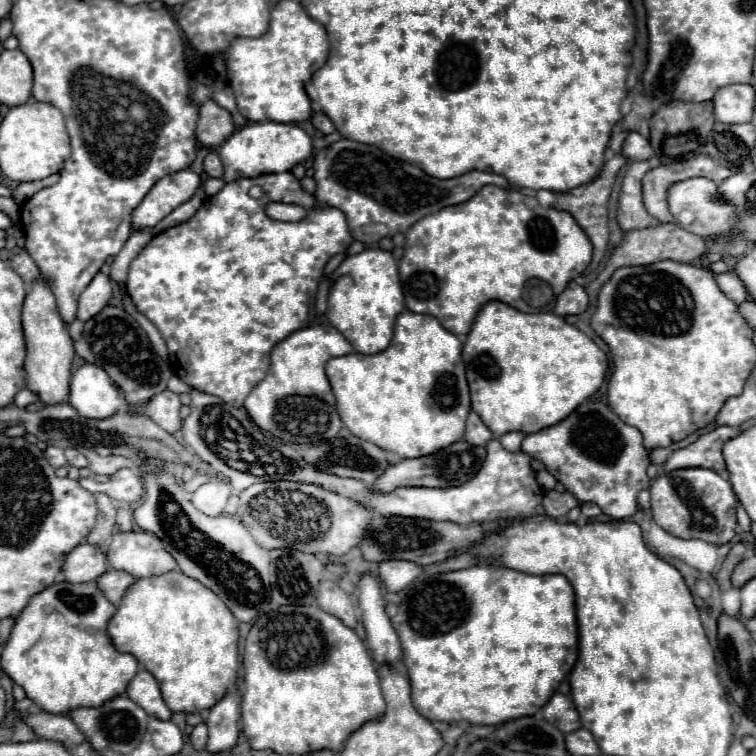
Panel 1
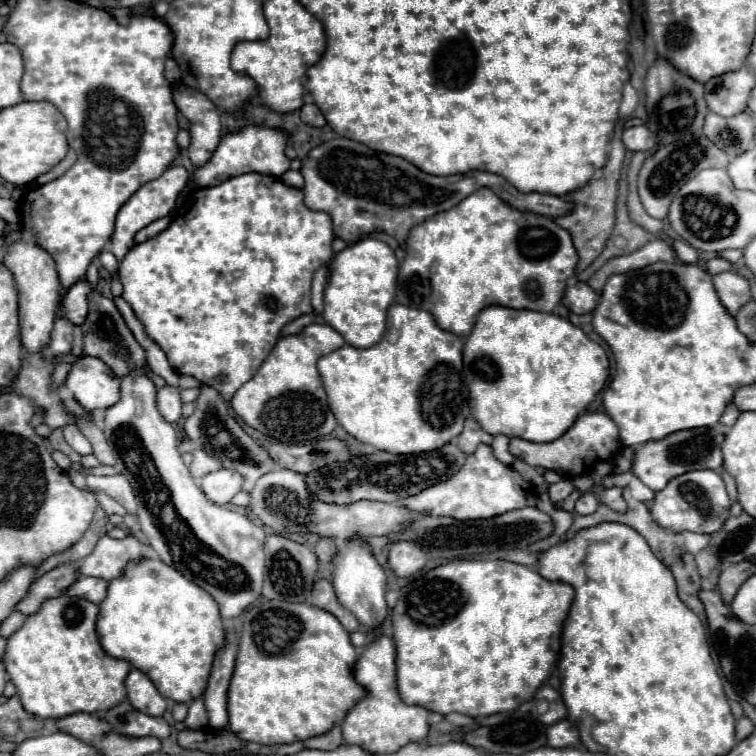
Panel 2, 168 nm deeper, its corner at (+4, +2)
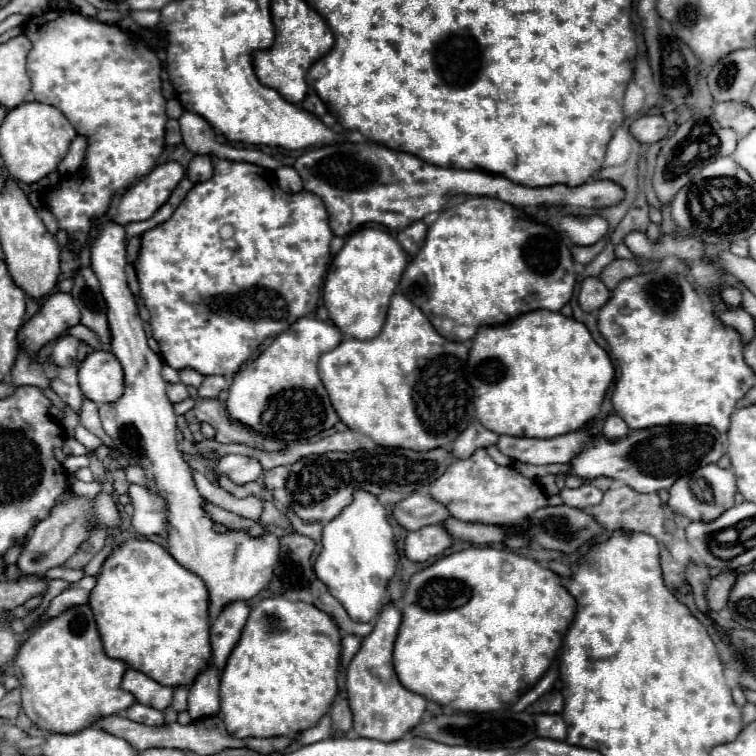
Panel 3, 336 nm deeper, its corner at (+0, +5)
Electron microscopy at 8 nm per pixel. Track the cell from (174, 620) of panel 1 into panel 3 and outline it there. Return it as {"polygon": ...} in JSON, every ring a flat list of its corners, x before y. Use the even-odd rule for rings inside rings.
{"polygon":[[136,539,120,545,106,559,102,573,98,575,98,583,90,593,90,603,94,611,94,619,104,643,106,655,112,659,122,659,130,667,146,673,154,681,168,687,190,687,194,683,194,675,212,661,210,651,210,595,206,585,198,575,186,571,180,563,172,559,172,555,152,543,148,539]]}

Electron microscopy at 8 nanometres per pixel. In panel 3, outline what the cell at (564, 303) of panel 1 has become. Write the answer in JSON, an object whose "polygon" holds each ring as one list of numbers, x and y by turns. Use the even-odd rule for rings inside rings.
{"polygon":[[586,277,580,285,578,303,582,311,596,311,610,299,610,291,598,277]]}

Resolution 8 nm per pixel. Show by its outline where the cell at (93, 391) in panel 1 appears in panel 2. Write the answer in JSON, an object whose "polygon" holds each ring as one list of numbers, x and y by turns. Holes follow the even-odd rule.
{"polygon":[[80,356,66,378,66,388,86,410,106,410,120,398,120,378,100,358]]}

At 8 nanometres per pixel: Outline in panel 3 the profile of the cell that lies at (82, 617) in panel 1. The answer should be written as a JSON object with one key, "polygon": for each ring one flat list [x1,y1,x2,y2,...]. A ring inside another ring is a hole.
{"polygon":[[90,605,70,607,62,615,38,623,34,631,30,633,30,637,20,645,14,665,12,665,12,673,20,681,24,713,40,729,48,729,52,733,74,733,84,727,90,727,94,719,98,717,124,713,124,709,128,709,134,703,134,695,120,689,120,681,126,669,128,669,126,663,110,659,104,653]]}

